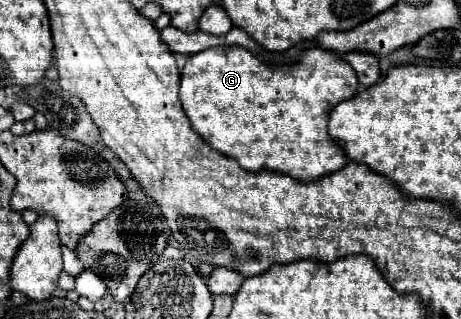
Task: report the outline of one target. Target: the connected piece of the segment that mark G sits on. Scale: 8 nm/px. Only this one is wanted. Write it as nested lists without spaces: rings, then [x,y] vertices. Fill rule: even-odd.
[[[219,46],[203,50],[187,60],[181,74],[179,98],[193,128],[221,154],[235,158],[251,172],[273,170],[307,182],[339,170],[349,162],[341,146],[329,136],[327,120],[329,108],[333,110],[339,102],[353,98],[357,92],[357,74],[353,74],[347,62],[327,50],[309,50],[299,64],[271,66],[241,46]]]

